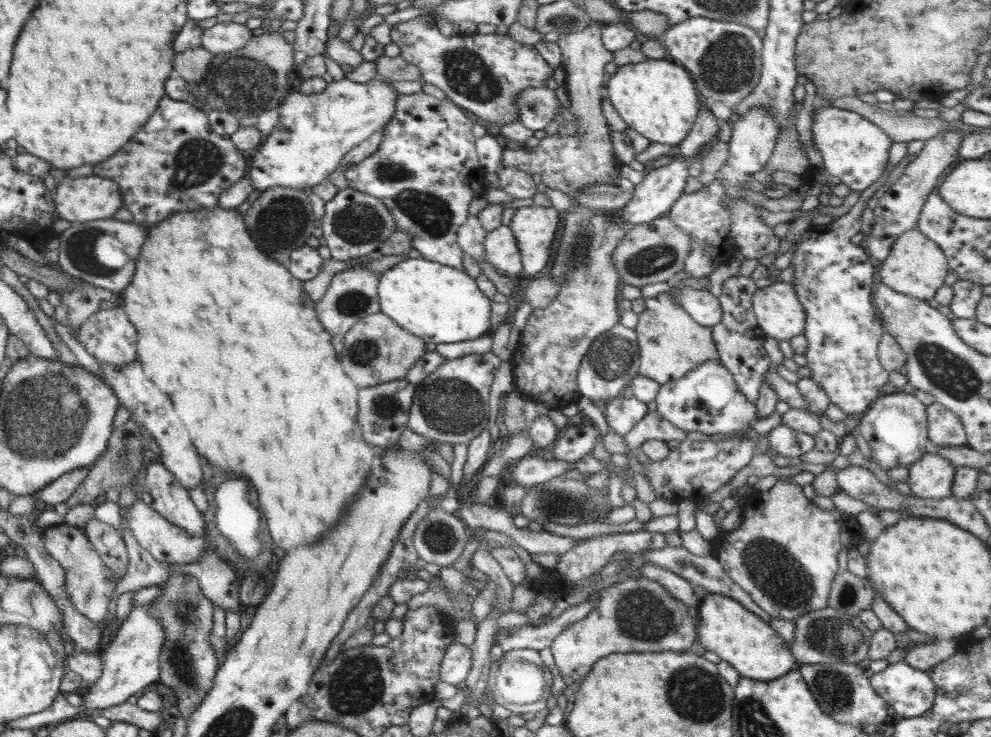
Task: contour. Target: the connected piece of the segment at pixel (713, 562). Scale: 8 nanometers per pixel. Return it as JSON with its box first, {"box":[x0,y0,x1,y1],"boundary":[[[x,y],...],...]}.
{"box":[640,545,771,623],"boundary":[[[666,545],[660,550],[647,550],[642,551],[640,556],[646,560],[648,563],[657,564],[662,568],[671,570],[674,574],[682,576],[684,580],[694,586],[702,587],[704,590],[707,590],[712,594],[722,594],[726,597],[736,600],[738,604],[745,606],[750,612],[753,612],[758,618],[762,618],[764,622],[770,623],[771,616],[765,610],[762,610],[754,601],[751,600],[751,597],[744,591],[741,590],[728,576],[728,573],[724,568],[721,567],[720,561],[713,555],[709,556],[699,556],[693,553],[690,553],[685,547],[674,547],[672,545]]]}

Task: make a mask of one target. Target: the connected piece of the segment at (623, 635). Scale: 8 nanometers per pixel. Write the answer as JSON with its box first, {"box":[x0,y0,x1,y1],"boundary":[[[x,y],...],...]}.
{"box":[550,578,697,686],"boundary":[[[623,578],[615,586],[600,591],[597,601],[594,610],[586,615],[586,618],[564,628],[550,646],[560,676],[568,686],[583,679],[590,672],[594,662],[608,654],[687,651],[697,639],[687,606],[682,601],[674,599],[658,582],[651,582],[648,578]]]}

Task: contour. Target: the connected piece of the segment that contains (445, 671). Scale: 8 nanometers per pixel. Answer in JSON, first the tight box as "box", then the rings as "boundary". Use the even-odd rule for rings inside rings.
{"box":[440,640,472,686],"boundary":[[[455,640],[448,643],[440,668],[441,682],[454,686],[464,682],[472,668],[470,648]]]}

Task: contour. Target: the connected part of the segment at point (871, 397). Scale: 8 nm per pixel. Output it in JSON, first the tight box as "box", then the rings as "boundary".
{"box":[791,142,908,415],"boundary":[[[894,142],[890,145],[888,165],[878,181],[860,193],[857,204],[848,213],[825,225],[811,224],[800,236],[800,243],[795,249],[791,260],[794,266],[795,280],[792,281],[796,289],[798,300],[806,313],[806,326],[803,335],[808,346],[806,349],[807,366],[810,368],[812,380],[820,385],[829,396],[829,402],[836,404],[846,415],[865,413],[870,405],[882,395],[880,388],[888,382],[887,371],[878,358],[878,345],[882,335],[886,332],[881,319],[873,304],[872,286],[874,286],[874,267],[862,245],[852,244],[851,238],[861,231],[861,216],[866,209],[866,202],[875,196],[877,190],[888,180],[888,174],[898,166],[898,162],[907,156],[908,142]]]}

